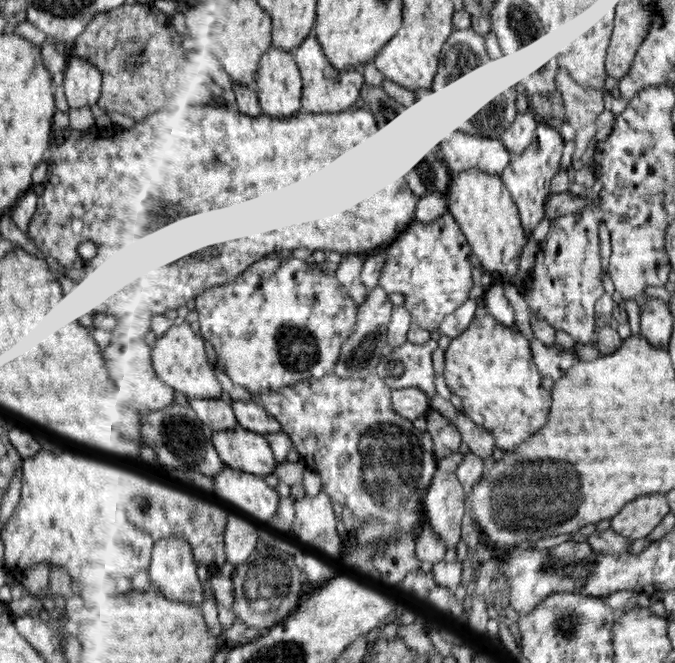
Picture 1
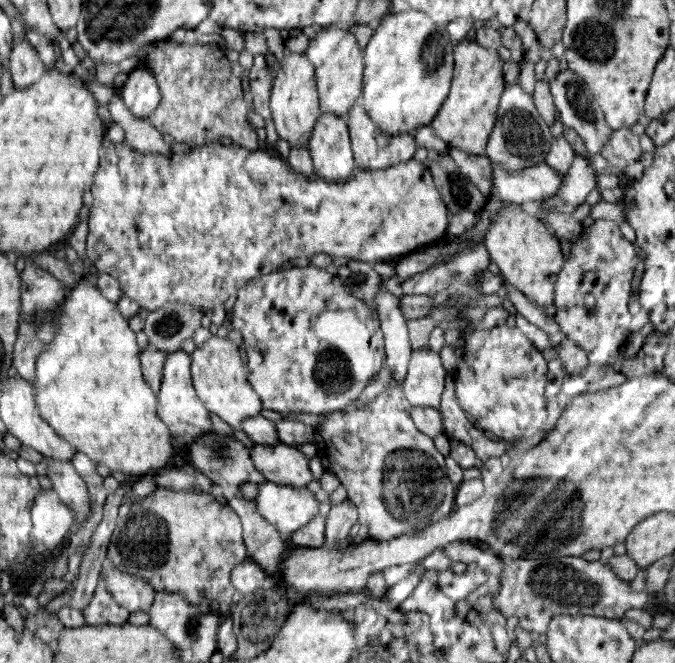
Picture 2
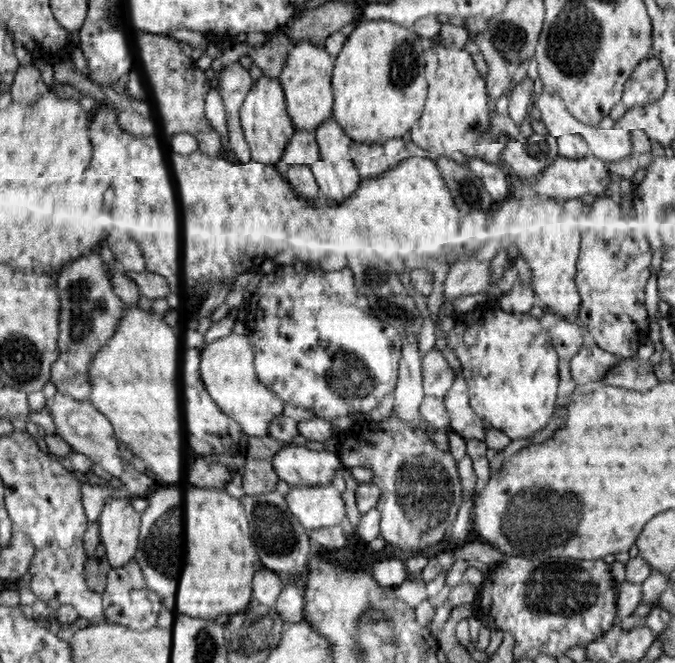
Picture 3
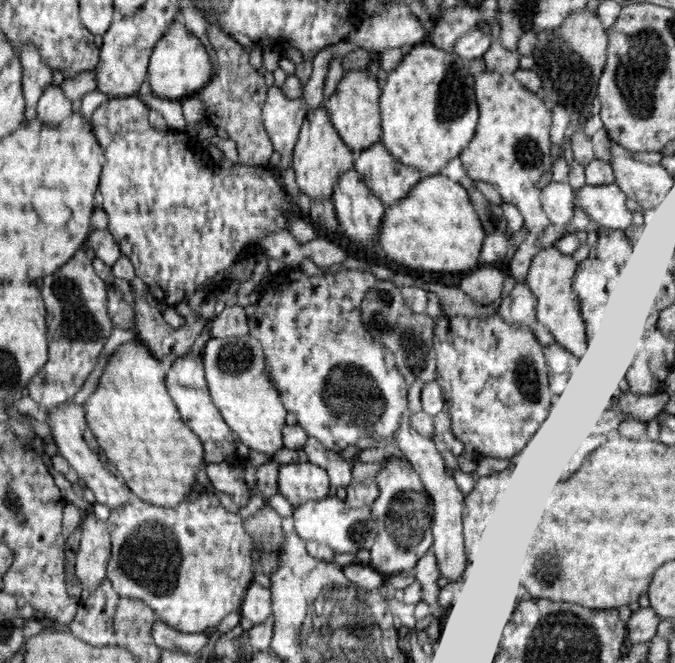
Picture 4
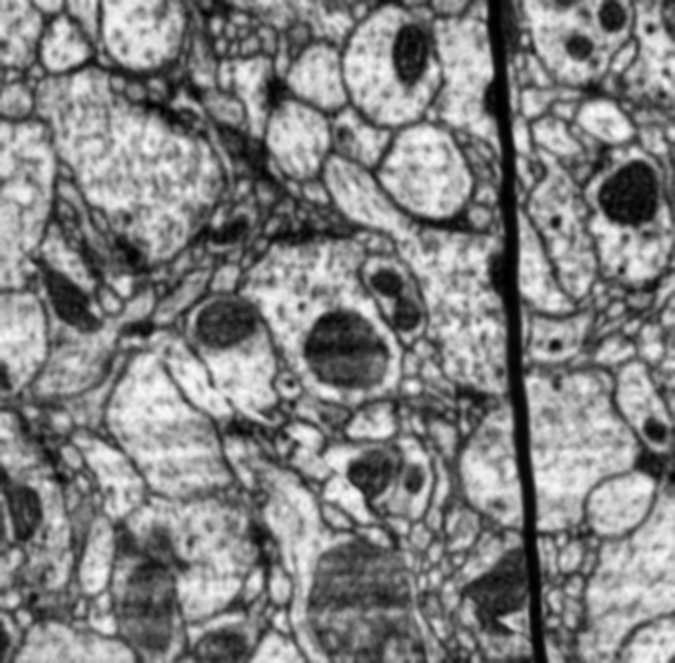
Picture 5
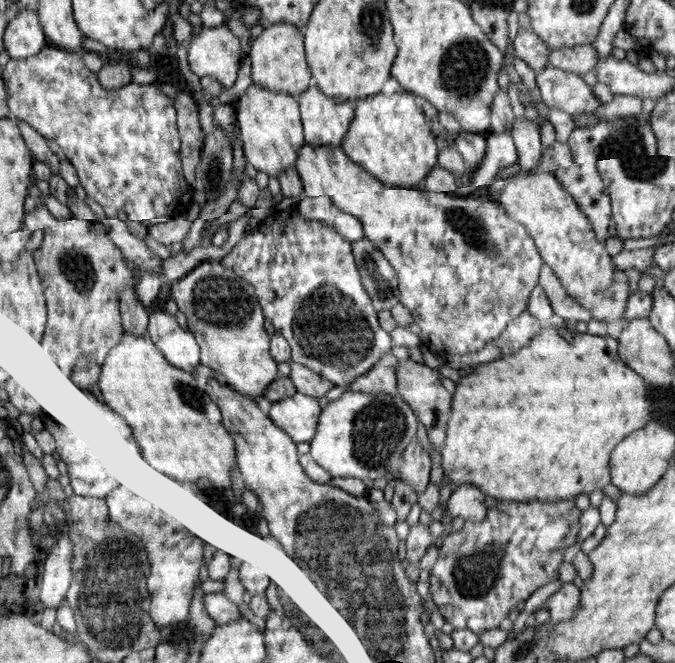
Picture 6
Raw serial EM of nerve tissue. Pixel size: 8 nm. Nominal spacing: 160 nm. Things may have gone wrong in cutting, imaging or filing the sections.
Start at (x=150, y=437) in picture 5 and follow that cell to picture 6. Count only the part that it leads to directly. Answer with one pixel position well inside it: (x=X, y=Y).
(x=181, y=433)

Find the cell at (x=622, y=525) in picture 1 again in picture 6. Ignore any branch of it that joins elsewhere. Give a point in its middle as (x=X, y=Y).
(x=641, y=460)

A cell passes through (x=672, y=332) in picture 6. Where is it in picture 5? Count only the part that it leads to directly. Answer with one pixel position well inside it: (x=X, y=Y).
(x=651, y=347)

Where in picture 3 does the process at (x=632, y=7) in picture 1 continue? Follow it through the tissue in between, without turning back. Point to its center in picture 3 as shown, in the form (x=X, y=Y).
(x=647, y=84)

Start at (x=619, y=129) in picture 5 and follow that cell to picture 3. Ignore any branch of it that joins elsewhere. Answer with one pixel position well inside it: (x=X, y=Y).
(x=607, y=141)

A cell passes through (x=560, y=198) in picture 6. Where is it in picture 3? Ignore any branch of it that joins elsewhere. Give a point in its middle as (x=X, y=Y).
(x=551, y=247)

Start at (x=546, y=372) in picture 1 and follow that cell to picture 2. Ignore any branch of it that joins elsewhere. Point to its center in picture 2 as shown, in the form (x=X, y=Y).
(x=592, y=297)

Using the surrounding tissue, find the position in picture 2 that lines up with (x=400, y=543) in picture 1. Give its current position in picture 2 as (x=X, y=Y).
(x=419, y=547)

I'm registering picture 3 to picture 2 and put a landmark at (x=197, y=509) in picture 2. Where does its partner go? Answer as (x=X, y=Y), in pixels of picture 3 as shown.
(x=204, y=509)

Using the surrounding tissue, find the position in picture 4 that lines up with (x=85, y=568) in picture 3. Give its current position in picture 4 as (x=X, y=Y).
(x=57, y=572)

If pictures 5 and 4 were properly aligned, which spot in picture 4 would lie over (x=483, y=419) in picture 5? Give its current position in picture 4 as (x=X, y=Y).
(x=480, y=475)

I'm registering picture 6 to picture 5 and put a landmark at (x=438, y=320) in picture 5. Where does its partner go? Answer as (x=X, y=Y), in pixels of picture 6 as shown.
(x=414, y=292)

